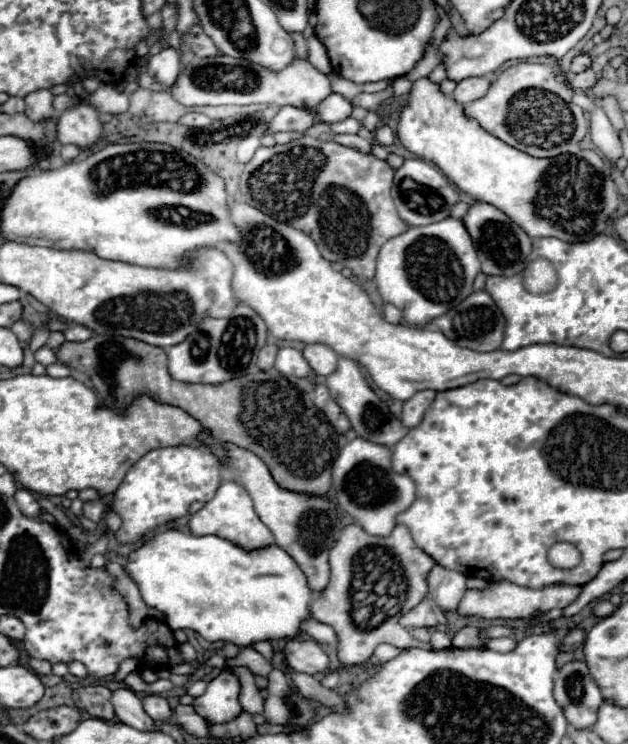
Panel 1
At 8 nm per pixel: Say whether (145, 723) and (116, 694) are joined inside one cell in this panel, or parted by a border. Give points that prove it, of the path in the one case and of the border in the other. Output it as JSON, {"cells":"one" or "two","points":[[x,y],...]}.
{"cells":"one","points":[[147,722]]}

